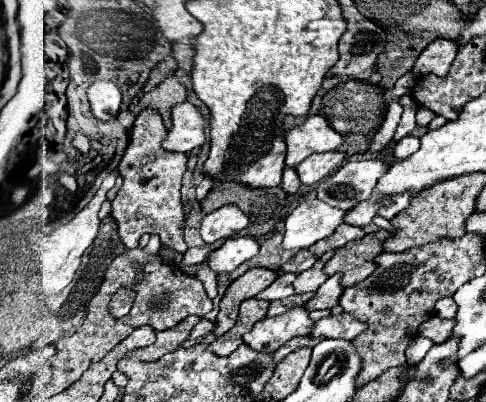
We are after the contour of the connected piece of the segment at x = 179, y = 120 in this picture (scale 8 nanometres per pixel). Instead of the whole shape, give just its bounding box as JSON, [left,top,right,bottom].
[162,101,204,153]

